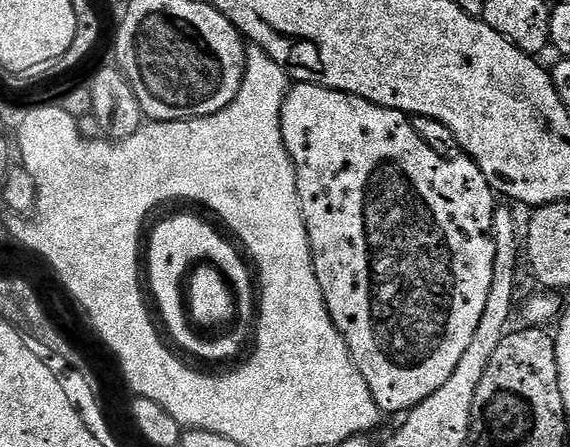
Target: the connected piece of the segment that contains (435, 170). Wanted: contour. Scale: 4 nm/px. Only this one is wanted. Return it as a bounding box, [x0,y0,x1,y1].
[281,83,497,415]

